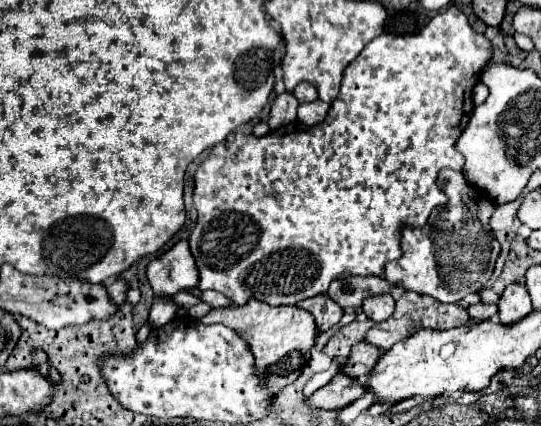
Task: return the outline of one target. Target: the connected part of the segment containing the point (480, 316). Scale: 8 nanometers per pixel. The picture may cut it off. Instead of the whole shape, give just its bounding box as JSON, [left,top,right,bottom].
[468,301,498,321]

